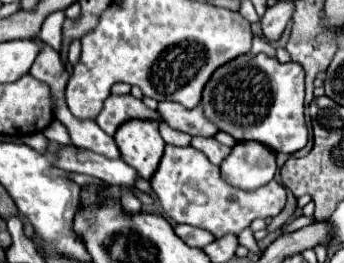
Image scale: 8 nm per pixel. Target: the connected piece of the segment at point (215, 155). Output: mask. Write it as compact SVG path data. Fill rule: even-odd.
M194 136L192 138L192 146L202 150L212 164L220 164L220 160L224 160L224 156L228 156L228 146L218 144L214 138L202 138L202 136Z

